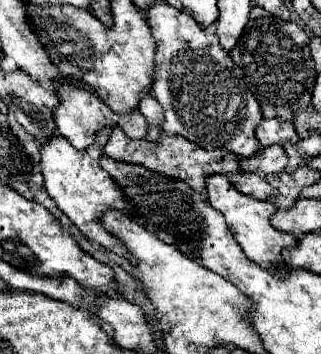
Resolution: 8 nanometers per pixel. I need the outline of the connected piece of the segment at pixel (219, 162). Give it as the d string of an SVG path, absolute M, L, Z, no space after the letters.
M112 128L110 132L110 140L106 142L104 146L104 154L108 158L114 158L114 160L122 160L122 162L132 162L132 164L142 164L154 172L160 172L160 174L166 174L166 176L172 176L172 178L180 178L180 180L186 180L186 184L190 188L196 188L196 192L204 192L206 190L206 176L210 174L226 174L228 180L242 192L242 194L248 194L252 198L258 198L258 200L268 200L270 196L276 196L278 192L264 180L260 178L258 174L244 174L238 166L238 158L232 156L232 152L224 150L224 148L218 148L218 150L204 150L200 148L198 144L186 140L184 136L168 136L166 132L160 132L158 140L156 142L150 142L150 140L130 140L128 136L124 136L122 128Z

